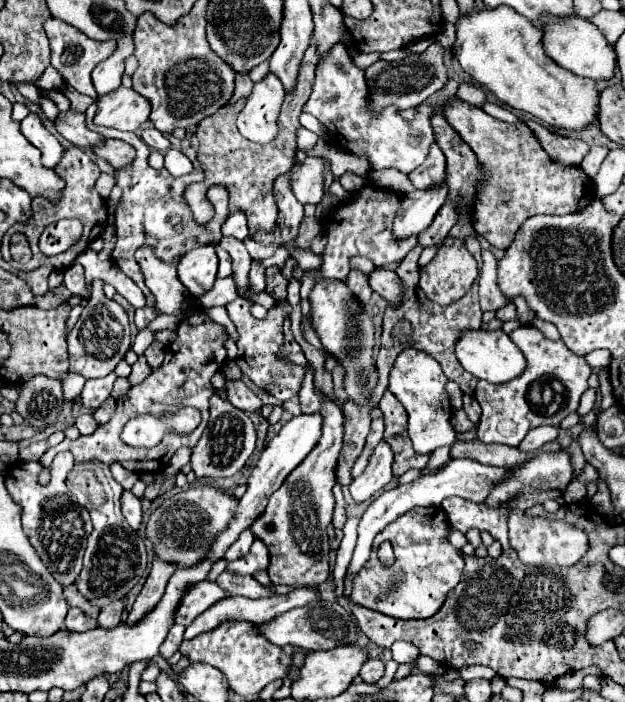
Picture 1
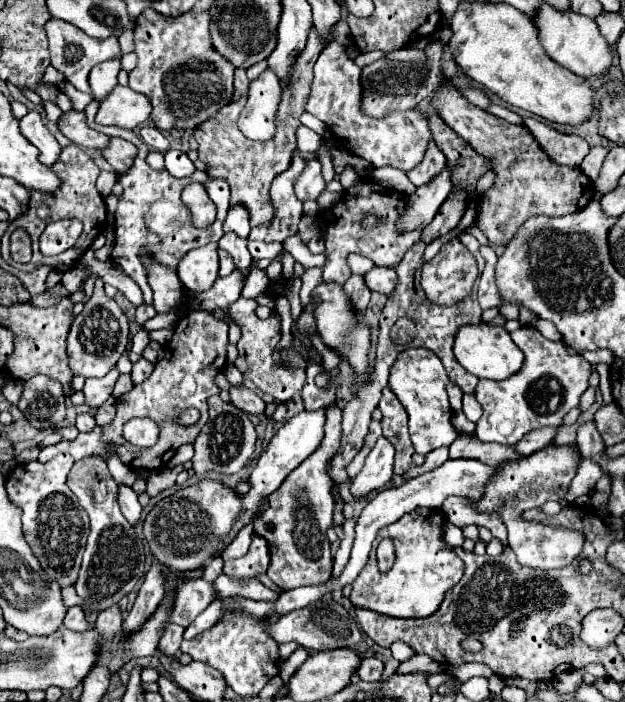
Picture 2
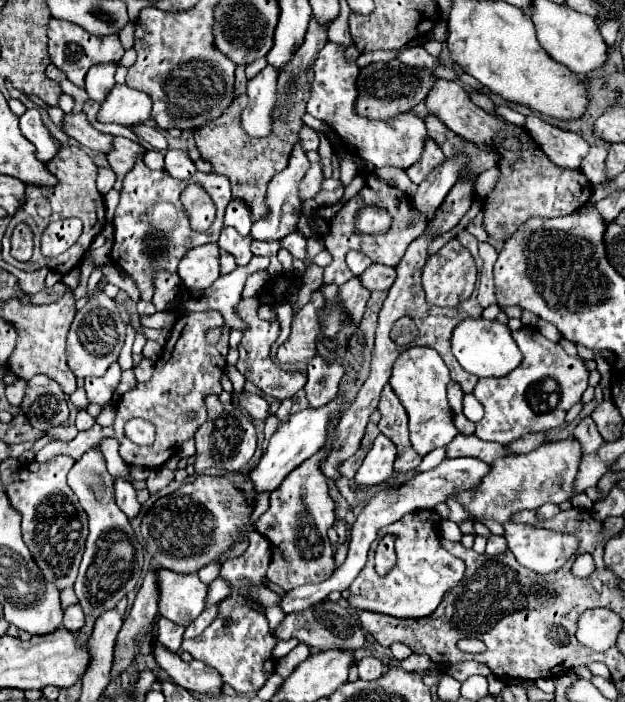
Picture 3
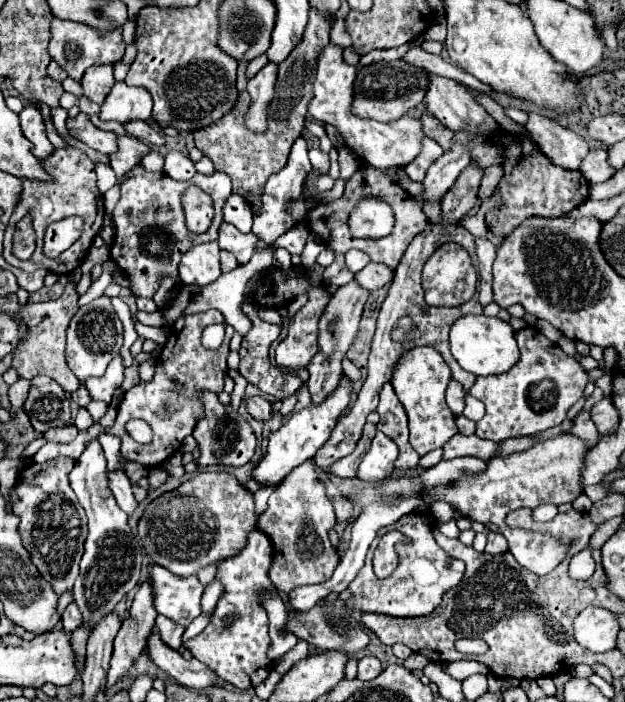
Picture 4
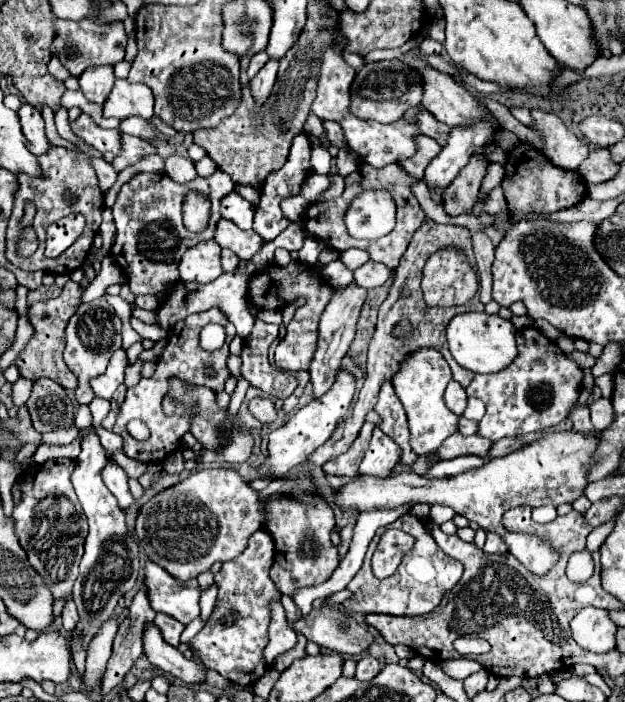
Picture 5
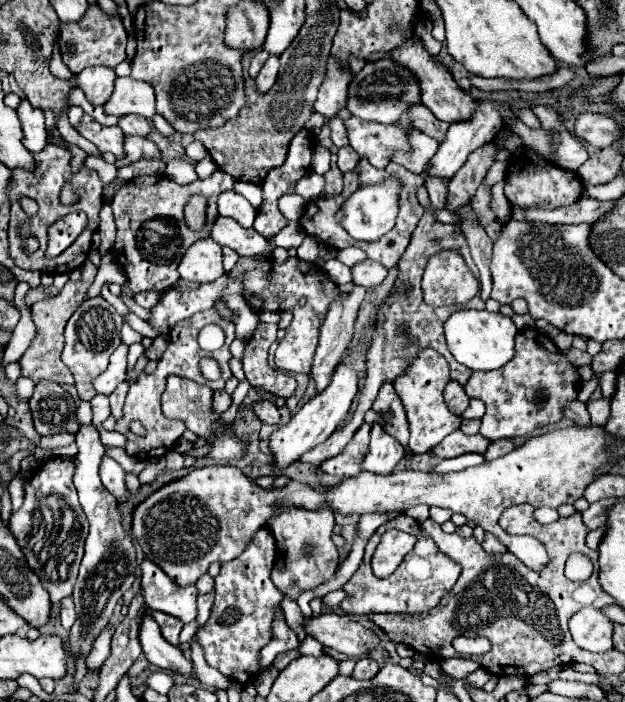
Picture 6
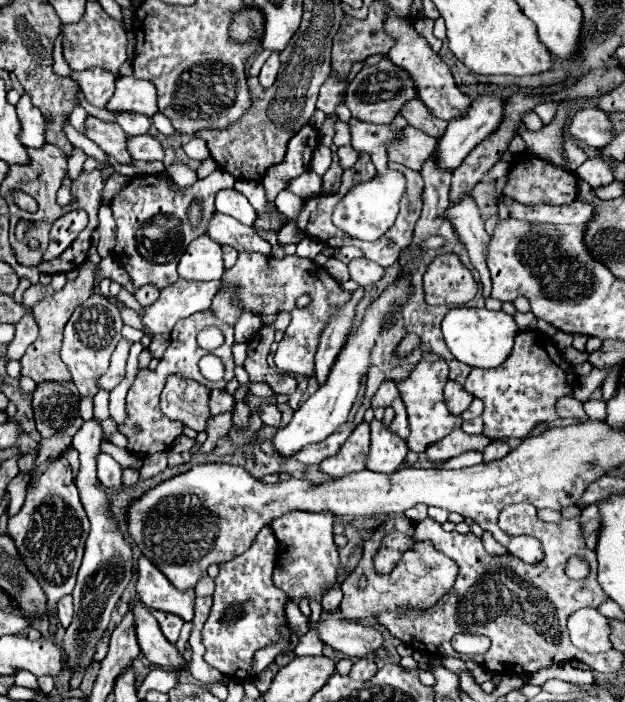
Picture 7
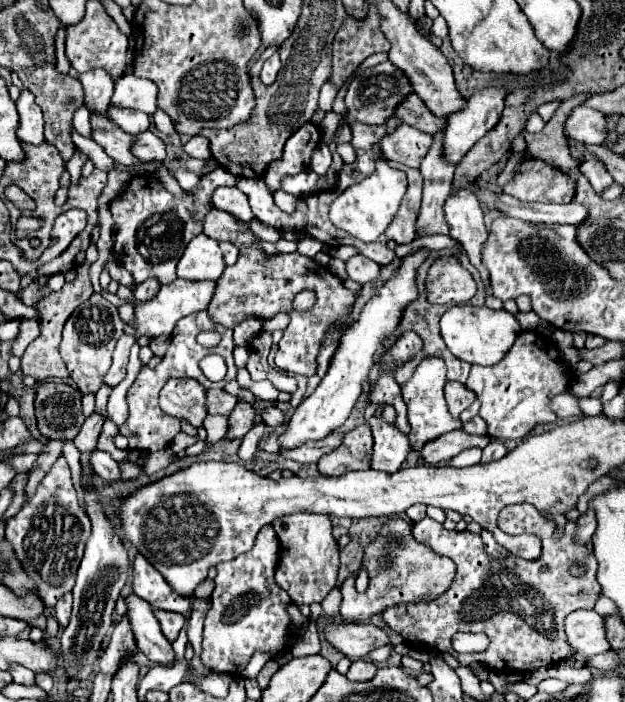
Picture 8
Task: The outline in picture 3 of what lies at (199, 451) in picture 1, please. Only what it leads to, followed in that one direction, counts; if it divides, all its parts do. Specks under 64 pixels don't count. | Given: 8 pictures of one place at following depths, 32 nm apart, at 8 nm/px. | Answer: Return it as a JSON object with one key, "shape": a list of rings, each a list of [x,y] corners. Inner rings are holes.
{"shape":[[[218,396],[206,398],[208,406],[208,420],[198,428],[196,440],[196,456],[194,456],[194,470],[196,474],[204,474],[208,468],[218,468],[224,472],[240,472],[252,458],[256,450],[256,430],[250,418],[246,418],[240,408],[234,404],[222,404]]]}

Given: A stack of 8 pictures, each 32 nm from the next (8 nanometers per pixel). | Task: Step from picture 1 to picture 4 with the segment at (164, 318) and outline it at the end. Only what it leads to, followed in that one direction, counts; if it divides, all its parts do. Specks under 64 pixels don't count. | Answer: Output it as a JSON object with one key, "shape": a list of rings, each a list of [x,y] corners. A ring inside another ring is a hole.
{"shape":[[[156,310],[154,314],[148,314],[148,312],[138,312],[138,322],[146,324],[146,326],[162,326],[162,314],[160,310]]]}

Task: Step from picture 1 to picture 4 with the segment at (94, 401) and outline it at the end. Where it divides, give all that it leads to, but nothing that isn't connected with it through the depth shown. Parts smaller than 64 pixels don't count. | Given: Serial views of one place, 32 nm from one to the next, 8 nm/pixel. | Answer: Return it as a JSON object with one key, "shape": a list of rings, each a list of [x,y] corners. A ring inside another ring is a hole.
{"shape":[[[116,356],[112,362],[110,362],[110,368],[106,370],[104,376],[100,378],[90,378],[86,382],[86,388],[88,388],[88,394],[92,400],[102,400],[106,404],[110,404],[116,388],[122,384],[122,374],[124,374],[124,366],[122,366],[122,358]]]}

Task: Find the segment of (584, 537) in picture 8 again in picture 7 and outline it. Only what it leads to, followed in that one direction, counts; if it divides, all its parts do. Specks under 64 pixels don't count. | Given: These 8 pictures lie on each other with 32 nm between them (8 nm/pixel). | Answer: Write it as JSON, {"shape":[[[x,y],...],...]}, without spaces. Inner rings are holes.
{"shape":[[[592,504],[588,508],[582,510],[582,528],[584,528],[584,536],[592,534],[594,530],[600,528],[600,512],[598,512],[598,504]]]}

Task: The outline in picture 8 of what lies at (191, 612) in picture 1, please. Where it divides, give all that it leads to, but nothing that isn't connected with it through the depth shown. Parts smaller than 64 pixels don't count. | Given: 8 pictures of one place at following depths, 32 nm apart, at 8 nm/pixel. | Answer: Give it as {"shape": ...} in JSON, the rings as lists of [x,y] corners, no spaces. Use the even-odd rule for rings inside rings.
{"shape":[[[138,554],[134,560],[134,592],[152,604],[152,608],[178,612],[184,618],[190,618],[190,596],[178,596],[178,592],[166,584],[164,576],[152,568],[142,554]]]}

